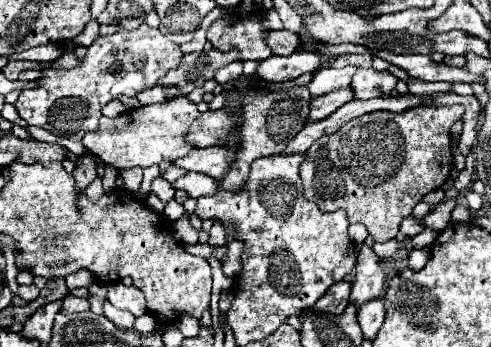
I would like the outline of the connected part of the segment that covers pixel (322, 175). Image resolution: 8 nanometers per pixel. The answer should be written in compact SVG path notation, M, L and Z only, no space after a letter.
M416 106L416 110L406 110L406 112L376 110L376 112L368 112L368 114L360 116L360 118L354 118L354 120L346 122L338 132L326 134L326 136L322 136L320 140L316 140L316 142L308 148L308 152L304 154L304 162L302 162L302 166L300 166L300 178L302 178L302 184L304 184L304 198L308 198L310 202L314 202L322 212L332 212L332 210L338 210L338 208L346 210L350 224L356 224L356 222L364 224L364 226L368 228L368 232L370 232L370 236L372 236L376 242L386 242L386 240L394 238L394 236L398 234L400 222L402 222L406 216L410 216L412 208L422 200L422 196L424 196L426 192L432 192L432 190L440 188L440 186L446 182L446 178L450 176L450 172L452 172L452 168L454 168L454 164L452 164L452 154L450 154L450 128L452 128L452 124L454 124L458 118L462 118L462 114L464 114L464 106L446 106L446 108Z

